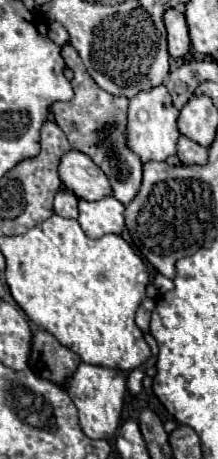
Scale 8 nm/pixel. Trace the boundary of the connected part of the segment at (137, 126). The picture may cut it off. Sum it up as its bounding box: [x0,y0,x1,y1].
[127,85,179,163]

